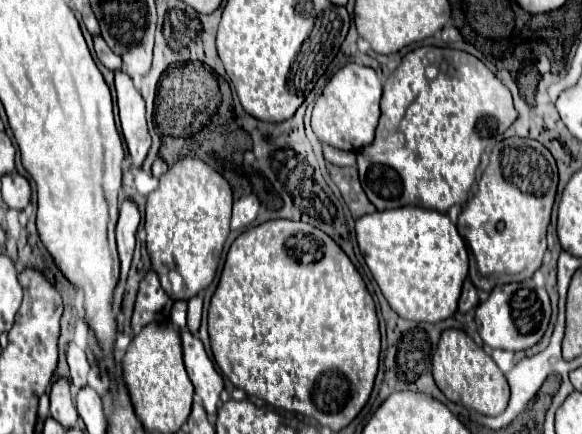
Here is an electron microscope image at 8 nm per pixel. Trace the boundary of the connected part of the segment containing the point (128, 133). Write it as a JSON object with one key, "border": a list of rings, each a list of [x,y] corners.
{"border":[[[116,71],[116,95],[118,95],[118,109],[120,109],[120,127],[132,157],[134,167],[142,167],[152,139],[148,135],[146,125],[146,109],[144,99],[136,91],[132,79],[124,75],[124,71]]]}

